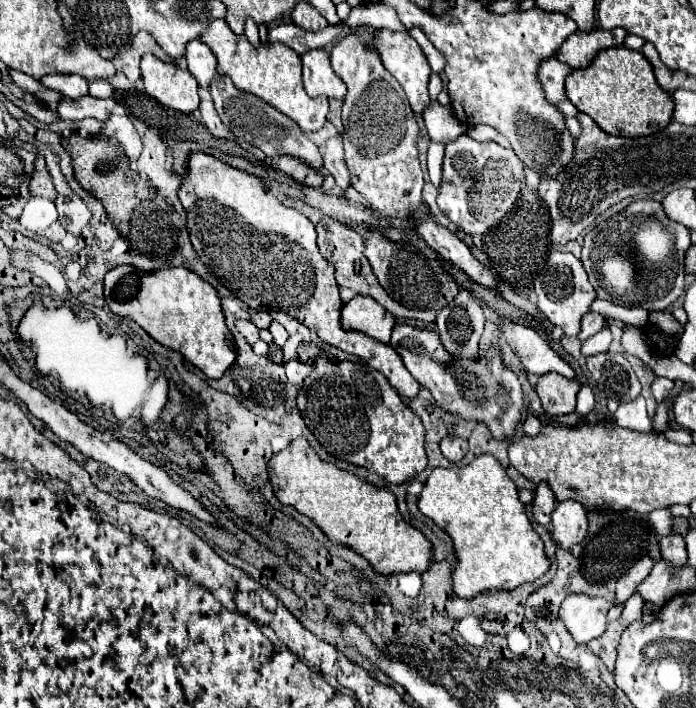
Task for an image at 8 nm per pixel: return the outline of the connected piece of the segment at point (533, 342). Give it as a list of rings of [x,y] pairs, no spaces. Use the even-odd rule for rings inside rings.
[[[502,321],[502,331],[530,375],[540,377],[554,371],[566,379],[576,377],[574,369],[534,329]]]

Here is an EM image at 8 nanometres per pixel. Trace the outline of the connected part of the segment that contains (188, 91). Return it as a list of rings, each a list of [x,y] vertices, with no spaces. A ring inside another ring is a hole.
[[[152,53],[142,57],[142,81],[146,93],[170,109],[192,113],[200,103],[196,79],[176,63],[164,63]]]

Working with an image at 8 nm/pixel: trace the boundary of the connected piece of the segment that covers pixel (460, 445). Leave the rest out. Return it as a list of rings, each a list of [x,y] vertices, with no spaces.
[[[446,437],[444,441],[440,441],[440,449],[450,461],[460,461],[468,451],[468,441],[458,437]]]

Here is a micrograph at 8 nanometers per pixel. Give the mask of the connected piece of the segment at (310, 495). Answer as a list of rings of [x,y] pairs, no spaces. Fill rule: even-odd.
[[[304,437],[294,439],[286,449],[276,453],[268,461],[268,467],[272,471],[274,493],[282,503],[296,507],[302,515],[310,517],[330,541],[344,543],[358,551],[378,573],[424,573],[430,567],[434,547],[422,531],[402,517],[394,493],[322,461]]]

